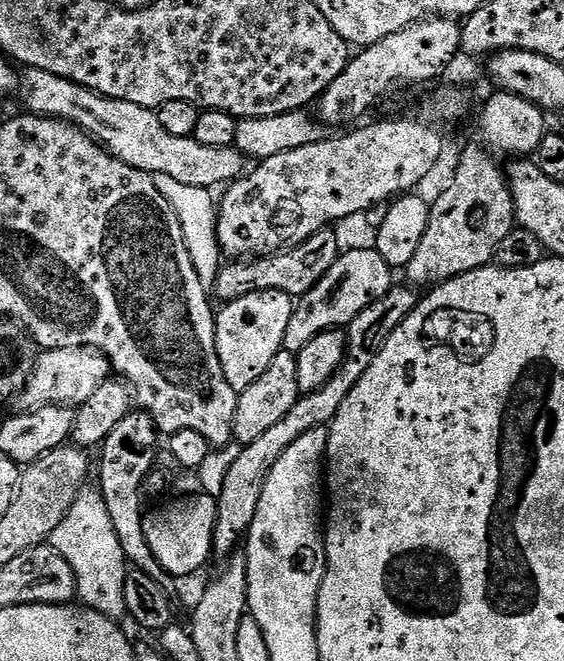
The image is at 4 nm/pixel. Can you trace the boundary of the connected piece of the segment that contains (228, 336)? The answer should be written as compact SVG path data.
M278 290L251 292L227 301L224 309L216 312L216 345L226 382L237 394L246 390L270 370L270 362L282 351L286 338L286 325L290 323L290 314L294 307L293 297Z

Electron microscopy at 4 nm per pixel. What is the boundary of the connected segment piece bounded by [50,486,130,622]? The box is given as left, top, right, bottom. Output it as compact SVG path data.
M85 487L78 494L74 506L70 506L70 514L62 518L62 526L54 530L50 543L74 570L79 603L114 621L123 621L128 616L124 580L130 565L124 559L122 546L118 546L118 534L114 534L114 522L110 522L110 514L106 514L106 502L95 487Z

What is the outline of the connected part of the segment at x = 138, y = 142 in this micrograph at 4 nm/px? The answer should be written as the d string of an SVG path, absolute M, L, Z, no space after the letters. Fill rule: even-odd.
M37 68L27 69L23 74L24 84L28 87L24 100L28 103L29 113L67 120L68 123L83 128L89 136L103 144L108 153L138 170L153 174L161 172L185 186L198 186L209 190L216 190L219 184L227 186L245 175L245 153L235 146L202 146L202 142L190 136L178 138L178 134L169 134L163 128L159 115L153 109L134 106L134 102L102 96L99 92L90 91L86 86L78 86L66 78L58 78L58 74L46 74Z

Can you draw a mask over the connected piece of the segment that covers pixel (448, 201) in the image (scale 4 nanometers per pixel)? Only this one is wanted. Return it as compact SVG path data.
M470 145L460 156L452 185L436 201L431 201L426 234L422 234L422 242L406 269L407 283L424 290L433 282L452 280L470 270L489 267L502 238L515 227L514 198L508 189L505 169L502 164L500 168L494 157L480 156L478 145Z

